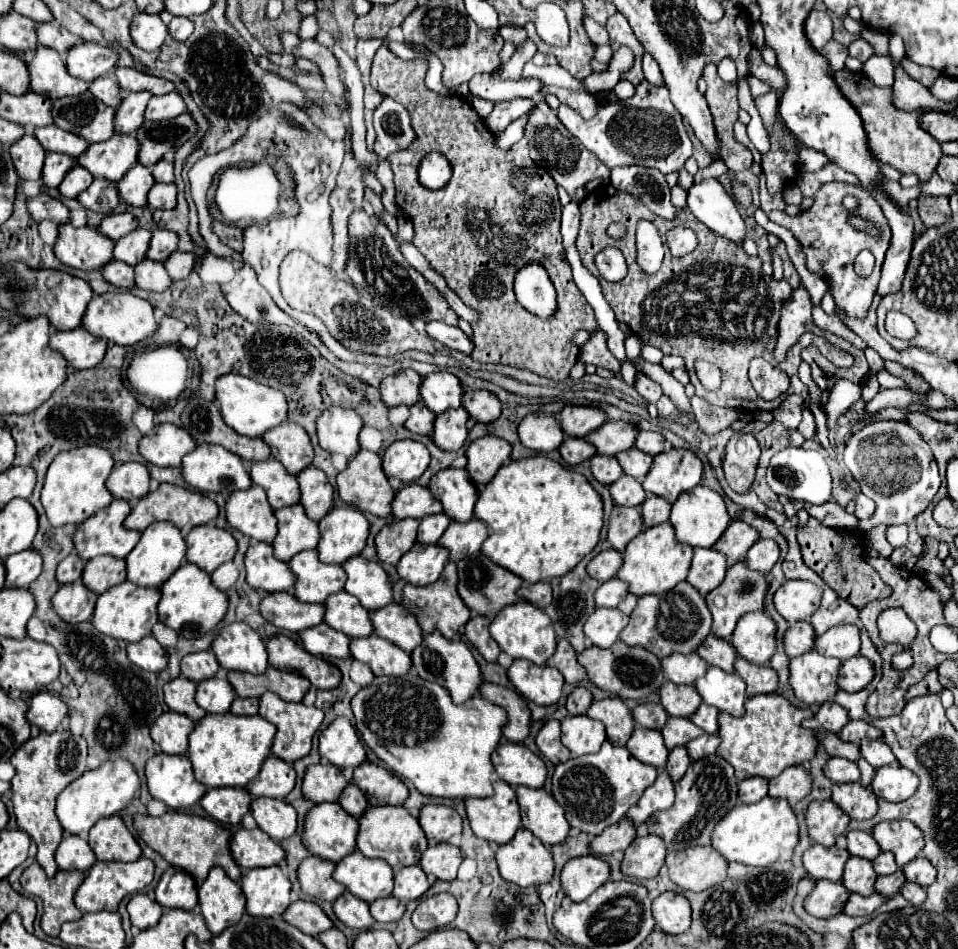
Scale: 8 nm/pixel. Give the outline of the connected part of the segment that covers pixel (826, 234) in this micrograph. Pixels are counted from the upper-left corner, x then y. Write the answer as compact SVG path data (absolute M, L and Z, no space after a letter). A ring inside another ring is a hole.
M831 182L831 184L825 184L821 186L821 190L815 194L815 204L807 210L807 212L801 212L797 216L789 216L785 212L779 212L779 210L773 210L767 214L771 222L775 224L781 224L785 228L789 228L793 232L793 236L801 242L803 246L803 252L807 254L807 268L811 272L817 272L821 274L827 282L833 284L833 298L835 298L835 304L841 308L841 310L847 310L847 314L851 316L857 316L861 318L863 314L867 314L869 306L871 306L871 300L875 296L875 290L877 290L877 284L879 284L879 278L881 278L881 264L885 260L885 252L889 248L889 240L891 240L891 228L889 228L889 222L885 222L885 214L881 210L881 206L877 204L877 200L867 194L865 190L853 186L853 184L839 184L839 182ZM845 196L855 196L859 200L859 206L857 206L857 214L875 222L879 228L881 228L881 238L879 240L873 240L869 238L867 234L851 228L851 224L847 222L851 212L843 208L843 198ZM861 250L871 250L875 254L875 270L871 276L867 278L861 278L855 274L853 270L853 262L855 262L855 256L861 252Z

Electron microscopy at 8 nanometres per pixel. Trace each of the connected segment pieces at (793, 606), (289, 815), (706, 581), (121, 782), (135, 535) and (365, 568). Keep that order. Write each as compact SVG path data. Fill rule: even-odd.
M787 580L773 594L773 604L777 612L787 620L807 620L819 606L823 590L813 582L805 580Z
M255 798L251 802L251 814L257 820L259 828L275 842L289 838L297 828L297 812L285 800Z
M695 548L693 564L687 574L687 582L697 588L699 594L709 594L717 588L727 572L727 558L711 548Z
M115 760L115 762L103 762L95 770L87 770L83 776L79 776L75 782L71 782L59 796L57 796L57 818L61 822L61 828L65 834L73 836L87 836L87 832L101 820L109 818L113 814L119 814L135 796L139 790L139 776L131 762Z
M113 500L107 508L77 524L77 530L73 534L77 556L83 560L91 560L101 554L125 558L141 538L139 532L123 528L123 520L129 512L129 502Z
M355 556L343 562L343 570L347 572L343 590L355 596L363 608L377 610L379 606L387 606L393 602L391 584L387 582L385 570L377 562Z

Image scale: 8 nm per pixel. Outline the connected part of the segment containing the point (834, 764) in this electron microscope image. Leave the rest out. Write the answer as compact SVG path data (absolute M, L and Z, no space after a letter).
M829 758L823 766L823 774L835 784L843 782L859 782L859 768L855 762L847 762L845 758Z

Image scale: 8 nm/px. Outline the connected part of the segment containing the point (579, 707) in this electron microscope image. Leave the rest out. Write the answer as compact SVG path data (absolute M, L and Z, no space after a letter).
M577 686L571 694L569 694L569 698L567 698L567 712L571 714L571 716L581 716L581 714L585 714L587 712L587 708L589 708L589 704L591 704L591 692L587 690L587 688L583 688L583 686Z

